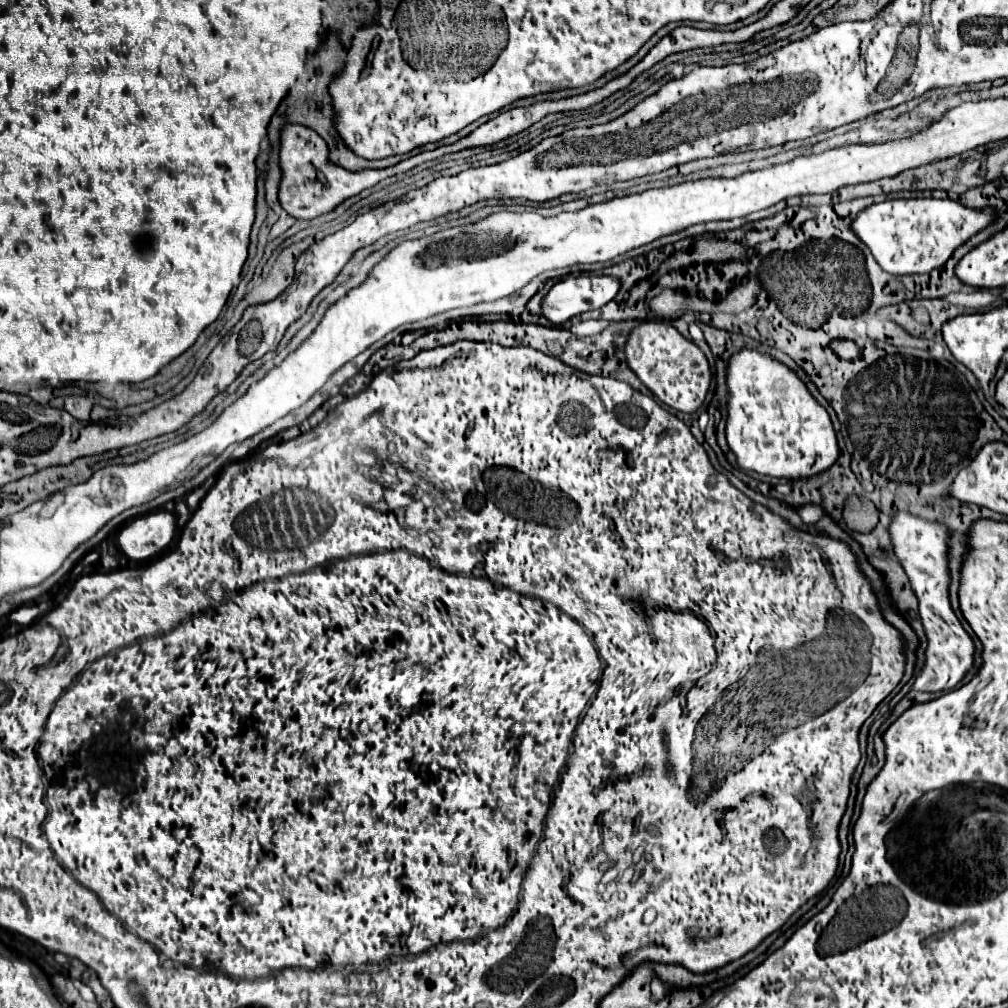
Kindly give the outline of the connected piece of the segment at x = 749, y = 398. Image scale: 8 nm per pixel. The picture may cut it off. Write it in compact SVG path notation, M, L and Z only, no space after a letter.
M741 350L727 362L727 386L731 400L727 404L727 444L743 470L755 470L775 478L807 478L827 470L839 456L837 438L829 414L819 406L805 384L779 360L757 350Z

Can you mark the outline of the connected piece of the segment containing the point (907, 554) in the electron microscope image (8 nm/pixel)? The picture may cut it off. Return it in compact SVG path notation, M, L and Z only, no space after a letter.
M899 510L889 524L889 536L903 570L907 572L911 586L919 598L919 616L927 632L925 666L915 678L913 690L919 692L947 692L953 690L973 666L973 640L955 616L949 600L949 528L943 522L923 520L919 516Z

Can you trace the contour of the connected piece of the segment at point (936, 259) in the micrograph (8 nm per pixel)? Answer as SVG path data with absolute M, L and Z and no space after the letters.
M911 198L889 200L863 210L851 224L853 232L869 246L871 254L889 274L925 274L943 266L955 248L995 222L995 210L969 210L955 200Z

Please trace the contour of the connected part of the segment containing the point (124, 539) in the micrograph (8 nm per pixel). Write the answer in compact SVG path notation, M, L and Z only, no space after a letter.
M155 512L131 520L119 532L117 544L127 558L147 560L169 546L171 532L175 532L175 518L169 512Z

